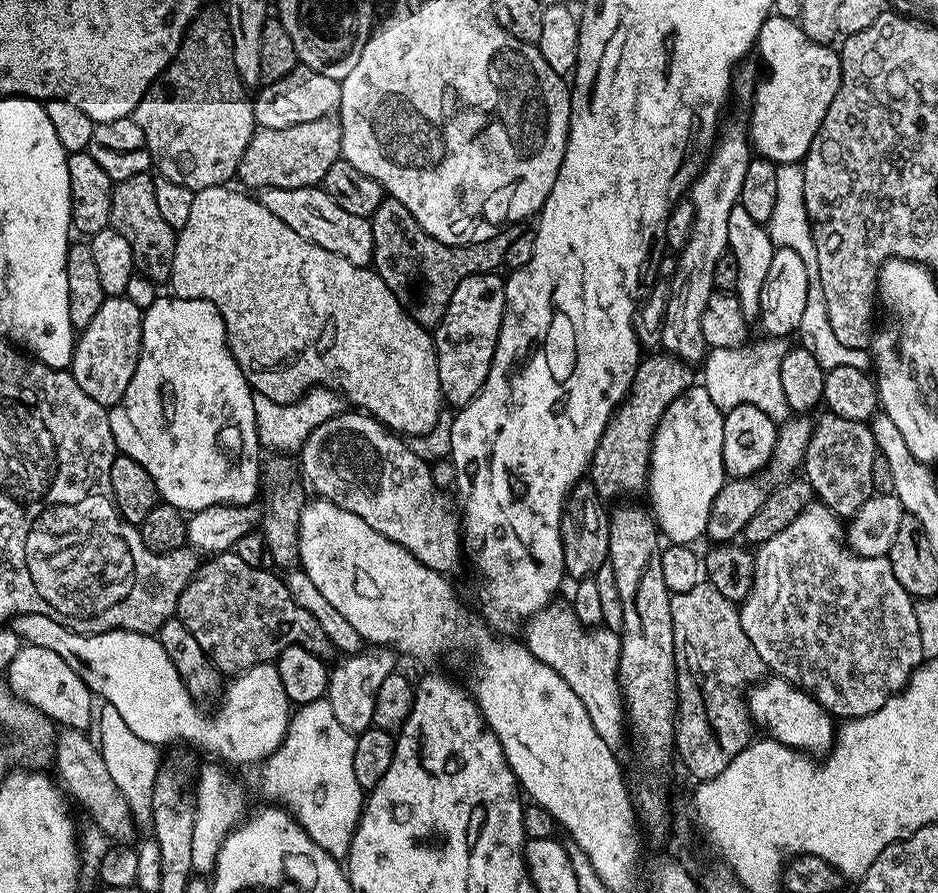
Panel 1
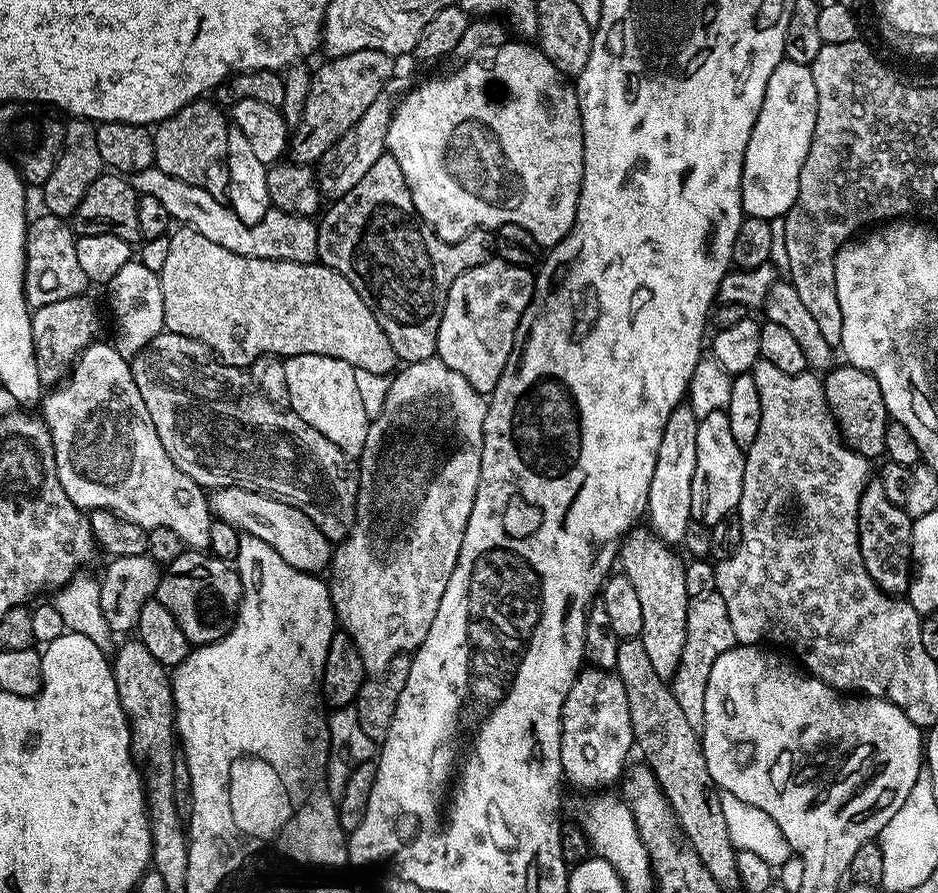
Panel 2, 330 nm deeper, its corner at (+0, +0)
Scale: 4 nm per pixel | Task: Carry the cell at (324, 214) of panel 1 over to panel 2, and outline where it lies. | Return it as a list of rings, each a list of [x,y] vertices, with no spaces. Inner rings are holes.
[[[155,166],[135,173],[131,181],[140,196],[158,198],[162,206],[166,206],[166,210],[172,215],[173,221],[197,228],[201,234],[210,239],[210,242],[216,242],[224,249],[233,250],[234,253],[243,256],[298,261],[300,264],[313,263],[317,259],[317,225],[311,217],[299,216],[272,206],[259,223],[249,225],[243,223],[234,214],[231,205],[224,203],[219,197],[210,194],[204,188],[188,184],[185,180],[168,176]]]

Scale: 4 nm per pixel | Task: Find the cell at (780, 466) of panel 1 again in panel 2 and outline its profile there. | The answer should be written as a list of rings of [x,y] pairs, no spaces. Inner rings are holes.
[[[847,362],[841,365],[841,368],[833,367],[823,377],[824,399],[827,400],[839,431],[849,448],[861,454],[867,454],[869,457],[881,455],[885,451],[884,432],[890,423],[882,390],[869,372],[863,372],[861,368],[856,368]]]

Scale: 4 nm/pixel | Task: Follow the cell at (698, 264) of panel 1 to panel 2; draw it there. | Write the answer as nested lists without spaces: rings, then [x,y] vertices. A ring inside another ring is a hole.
[[[673,407],[662,434],[662,442],[656,451],[654,478],[648,491],[646,516],[652,519],[651,531],[669,546],[683,545],[684,535],[692,518],[692,479],[696,469],[696,435],[698,417],[692,407]]]

